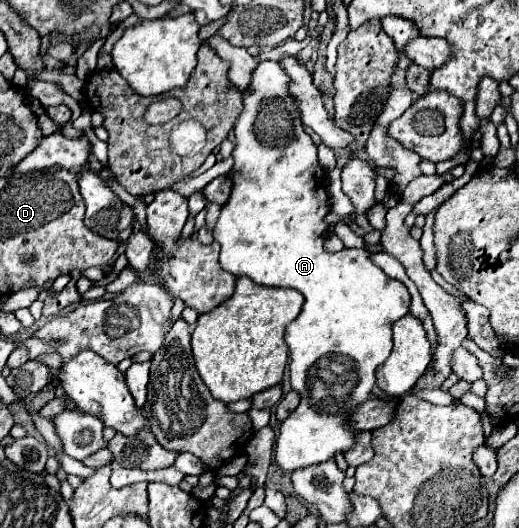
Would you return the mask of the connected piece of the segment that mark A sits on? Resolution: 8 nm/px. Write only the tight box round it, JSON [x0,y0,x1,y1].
[214,61,410,471]

